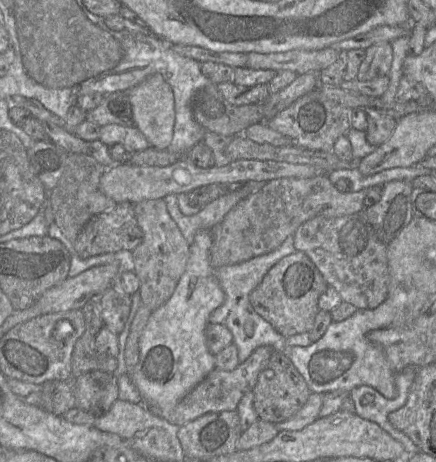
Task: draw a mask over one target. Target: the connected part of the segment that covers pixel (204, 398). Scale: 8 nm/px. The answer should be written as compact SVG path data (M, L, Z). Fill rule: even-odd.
M260 346L232 371L218 368L212 370L203 381L196 385L173 408L150 409L156 415L179 427L207 413L235 411L242 397L253 391L261 370L264 368L274 350L270 346Z

